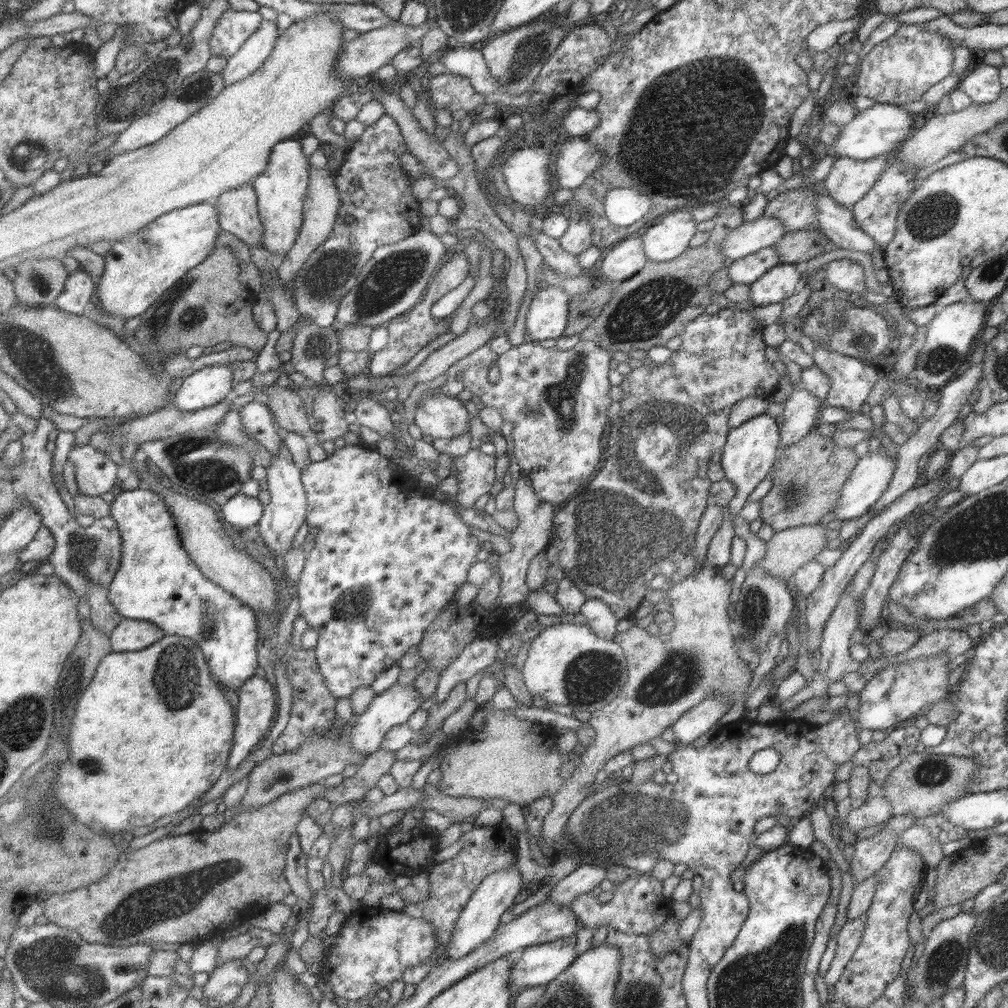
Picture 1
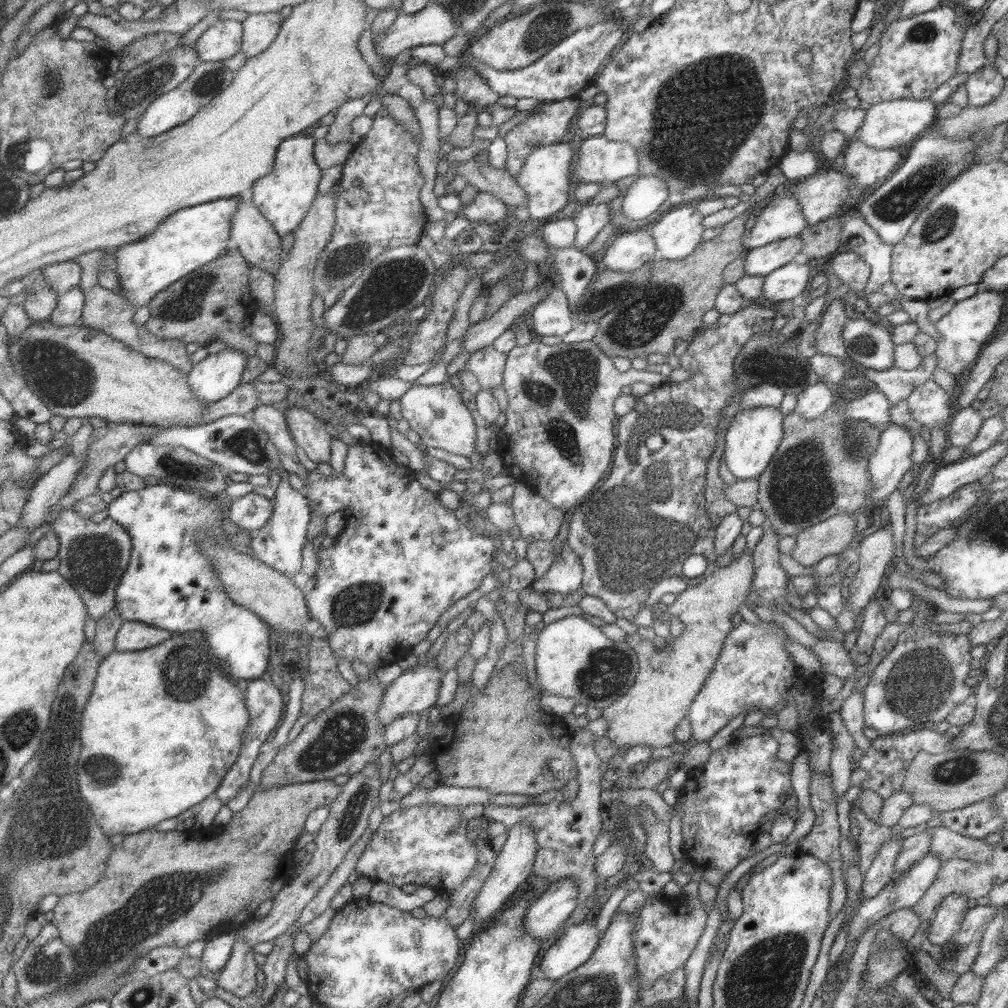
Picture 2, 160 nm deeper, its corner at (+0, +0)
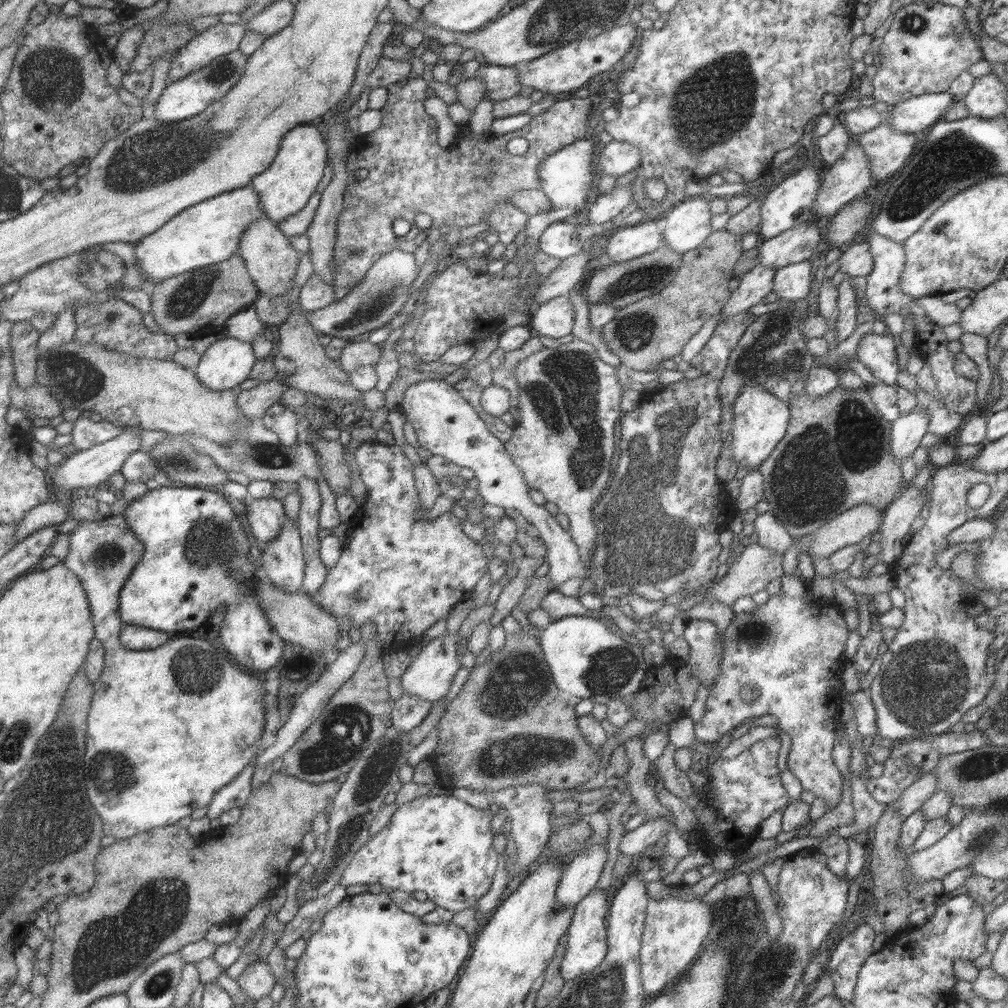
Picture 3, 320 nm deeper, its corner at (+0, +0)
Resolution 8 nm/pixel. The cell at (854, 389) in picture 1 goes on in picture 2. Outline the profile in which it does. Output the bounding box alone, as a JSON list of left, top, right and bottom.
[815,299,851,367]

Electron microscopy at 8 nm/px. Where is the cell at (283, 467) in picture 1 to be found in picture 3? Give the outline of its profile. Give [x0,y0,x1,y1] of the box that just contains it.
[261,519,304,592]

